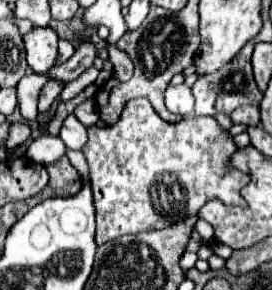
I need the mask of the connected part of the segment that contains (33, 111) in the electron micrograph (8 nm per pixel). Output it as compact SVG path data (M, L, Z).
M49 72L45 74L25 74L17 88L17 96L19 96L19 110L21 116L25 120L37 120L37 100L39 100L39 92L41 92L41 84L49 82Z

